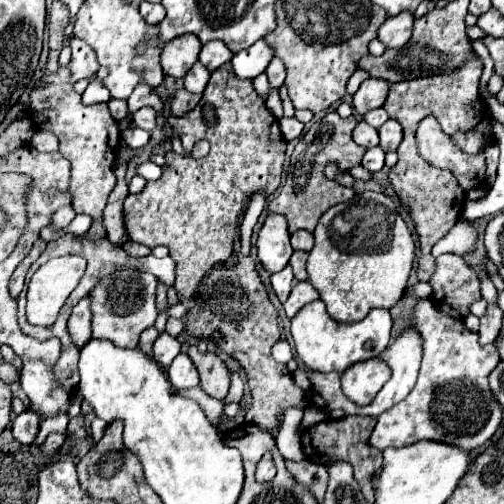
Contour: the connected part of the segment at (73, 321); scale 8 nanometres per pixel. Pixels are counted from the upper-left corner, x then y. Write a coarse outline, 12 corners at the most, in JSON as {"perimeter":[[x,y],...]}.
{"perimeter":[[82,298],[68,320],[72,344],[80,350],[92,338],[88,298]]}

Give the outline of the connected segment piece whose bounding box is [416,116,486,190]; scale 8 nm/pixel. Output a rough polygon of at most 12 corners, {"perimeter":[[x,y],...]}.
{"perimeter":[[436,118],[420,122],[422,158],[452,170],[464,190],[484,184],[484,152],[464,154]]}

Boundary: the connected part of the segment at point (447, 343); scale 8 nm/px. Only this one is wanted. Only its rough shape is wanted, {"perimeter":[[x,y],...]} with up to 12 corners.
{"perimeter":[[418,302],[418,382],[370,446],[470,452],[502,422],[500,362],[462,320]]}

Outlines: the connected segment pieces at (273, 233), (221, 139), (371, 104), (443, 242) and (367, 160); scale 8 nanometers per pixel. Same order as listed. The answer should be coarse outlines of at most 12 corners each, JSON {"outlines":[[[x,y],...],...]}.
{"outlines":[[[270,214],[258,234],[258,258],[280,272],[290,256],[282,214]],[[230,62],[170,116],[206,138],[124,200],[132,242],[166,246],[188,302],[272,194],[286,142]],[[366,78],[354,94],[356,114],[384,106],[390,84]],[[468,220],[436,242],[432,254],[450,252],[466,256],[476,250],[478,230]],[[380,146],[368,148],[362,166],[378,172],[384,166],[384,152]]]}

